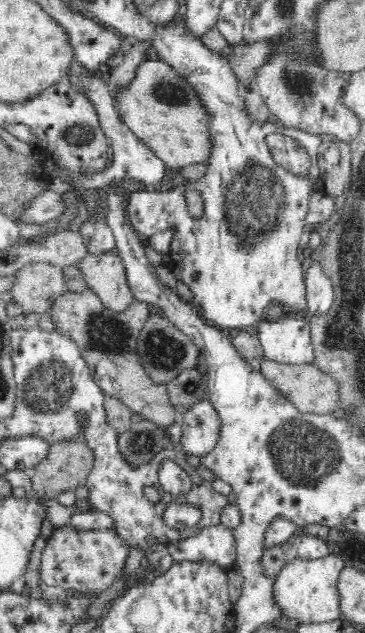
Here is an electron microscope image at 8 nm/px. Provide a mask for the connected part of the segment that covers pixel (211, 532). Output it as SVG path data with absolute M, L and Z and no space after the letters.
M223 524L197 529L183 540L167 544L174 562L212 562L228 569L236 562L236 542L232 529Z

